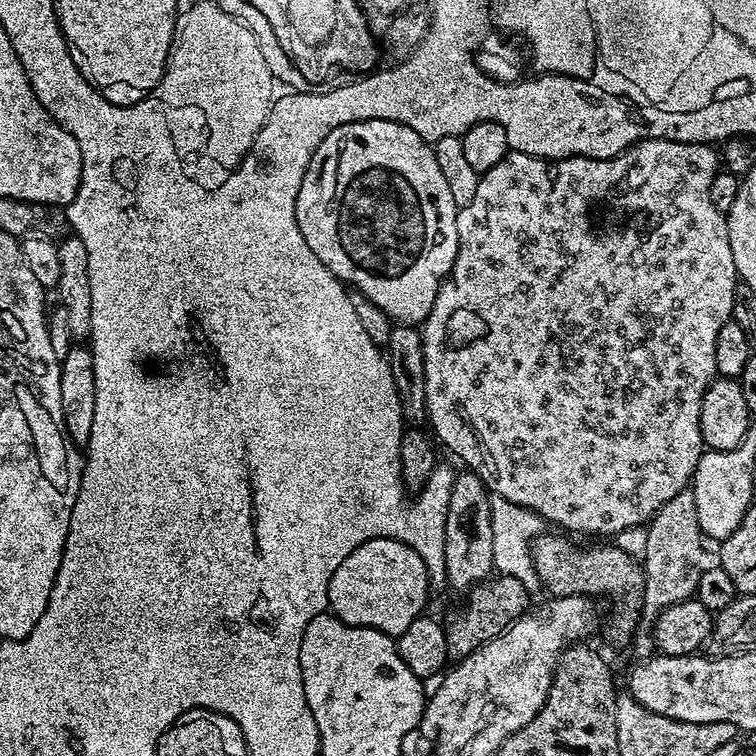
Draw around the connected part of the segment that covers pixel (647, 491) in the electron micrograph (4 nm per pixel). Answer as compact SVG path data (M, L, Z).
M666 138L666 140L641 139L640 143L632 145L627 152L619 156L613 156L611 160L595 160L585 156L571 156L565 160L539 160L537 156L528 156L524 152L509 151L504 160L498 162L498 166L494 166L494 170L481 175L478 191L474 193L470 206L457 211L460 249L452 267L452 275L444 281L432 307L432 313L426 317L422 325L424 376L432 376L432 372L436 372L436 376L444 376L444 384L448 384L448 388L452 388L456 396L460 396L460 404L468 404L468 417L471 417L480 434L484 436L484 444L492 448L492 456L496 456L496 467L500 472L500 488L504 488L504 493L499 496L499 499L509 500L518 506L529 508L549 525L557 524L560 527L557 529L567 530L569 533L597 532L600 535L597 537L612 538L626 531L627 528L640 528L647 525L655 516L656 511L666 506L666 502L670 502L672 498L691 485L694 470L706 451L706 445L700 433L700 419L702 418L702 400L706 390L711 386L713 380L717 379L714 346L718 342L718 330L722 330L722 326L729 323L733 315L738 283L734 254L730 254L730 234L725 213L719 212L714 202L710 202L710 186L714 182L717 171L718 152L713 145L687 144L676 142L672 138Z

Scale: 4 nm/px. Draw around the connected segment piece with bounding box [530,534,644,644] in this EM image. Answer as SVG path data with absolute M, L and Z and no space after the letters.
M541 534L532 541L532 568L537 581L552 591L553 597L609 596L613 600L612 617L608 620L608 636L616 644L624 644L632 636L636 623L641 623L644 606L644 569L637 557L626 554L619 546L596 542L593 548L579 548L564 534Z

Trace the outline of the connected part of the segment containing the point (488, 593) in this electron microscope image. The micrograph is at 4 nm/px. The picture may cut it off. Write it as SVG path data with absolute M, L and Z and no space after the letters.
M496 574L483 584L477 584L467 593L468 601L446 620L446 646L449 657L459 662L471 655L476 648L481 648L486 641L505 632L512 623L529 611L528 596L530 596L529 589L513 576Z

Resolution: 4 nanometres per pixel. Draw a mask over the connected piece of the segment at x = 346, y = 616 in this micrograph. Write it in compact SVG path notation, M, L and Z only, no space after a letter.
M374 538L370 542L362 542L338 570L334 570L334 578L330 578L330 590L328 591L328 608L331 615L337 616L342 622L350 626L362 626L382 630L388 636L398 638L410 622L425 615L428 604L428 576L430 569L415 548L404 544L400 540L390 538Z

